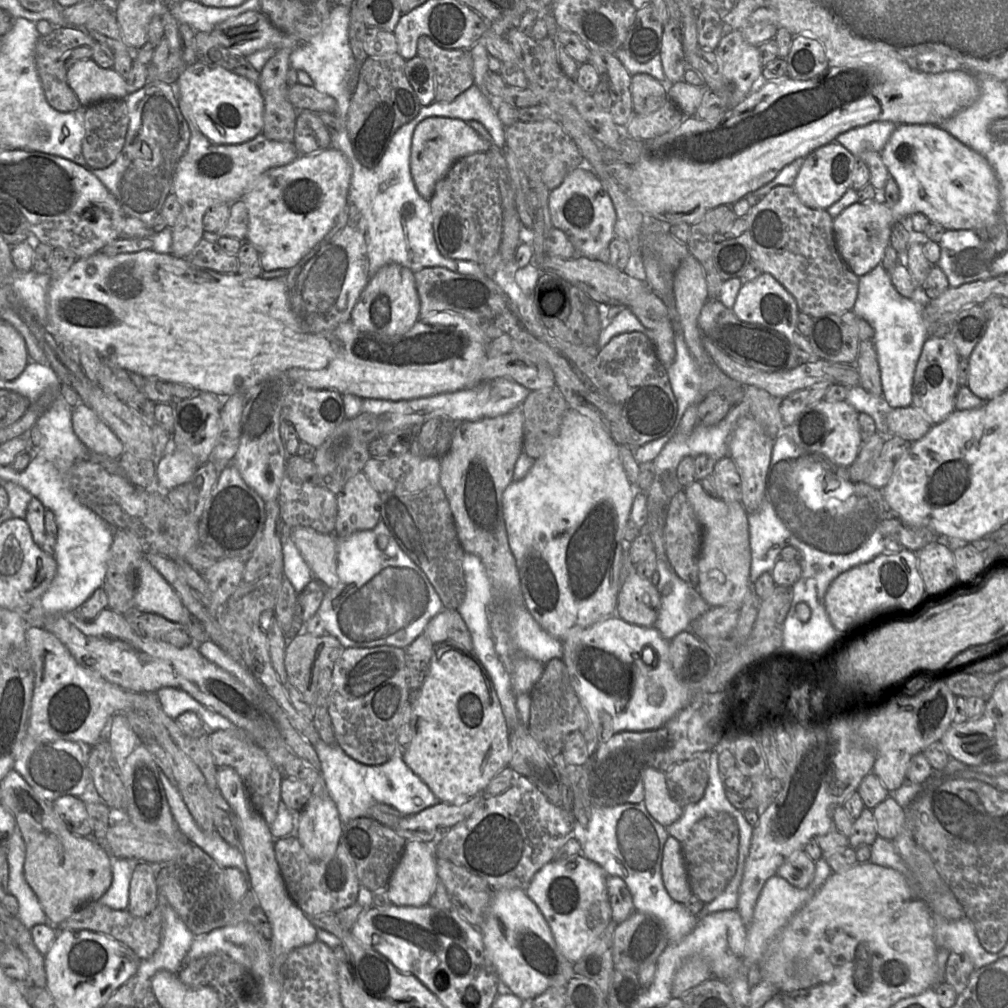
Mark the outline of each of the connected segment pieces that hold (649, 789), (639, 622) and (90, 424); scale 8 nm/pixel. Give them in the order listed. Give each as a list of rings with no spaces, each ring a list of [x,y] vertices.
[[[654,767],[644,770],[643,802],[650,815],[664,827],[676,822],[683,813],[683,807],[670,795],[665,772]]]
[[[631,572],[621,582],[616,614],[637,626],[652,627],[661,609],[661,594],[650,579]]]
[[[81,401],[72,408],[72,426],[75,435],[90,452],[110,459],[119,459],[124,453],[124,446],[119,438]]]

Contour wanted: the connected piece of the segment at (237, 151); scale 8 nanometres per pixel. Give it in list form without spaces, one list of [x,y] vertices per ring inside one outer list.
[[[178,93],[177,102],[189,127],[190,141],[185,154],[175,168],[172,180],[172,193],[177,197],[181,211],[172,227],[171,254],[178,258],[185,258],[202,239],[204,233],[203,217],[207,210],[217,204],[232,204],[239,200],[263,172],[293,162],[299,156],[299,152],[294,142],[270,140],[263,133],[242,144],[214,144],[199,131],[190,117],[189,106],[178,97]]]

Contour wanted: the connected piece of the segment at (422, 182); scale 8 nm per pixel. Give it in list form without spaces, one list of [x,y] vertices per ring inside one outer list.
[[[436,116],[425,118],[414,130],[410,154],[411,175],[418,193],[430,201],[437,182],[447,174],[457,160],[477,152],[486,153],[491,145],[492,142],[480,137],[461,119]]]

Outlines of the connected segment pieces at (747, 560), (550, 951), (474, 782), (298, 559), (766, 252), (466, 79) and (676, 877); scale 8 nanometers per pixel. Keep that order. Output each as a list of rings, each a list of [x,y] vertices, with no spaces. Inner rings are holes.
[[[693,481],[683,488],[695,515],[702,527],[702,548],[698,560],[697,590],[710,607],[740,608],[746,595],[752,592],[750,582],[751,551],[749,544],[748,513],[741,502],[725,502],[712,497],[702,488],[699,481]]]
[[[524,890],[494,891],[479,930],[499,982],[521,1000],[534,1000],[552,986],[566,986],[575,975],[574,963],[558,950],[548,922]]]
[[[452,640],[439,642],[434,644],[433,652],[430,660],[428,674],[420,687],[420,694],[411,710],[411,739],[402,753],[402,759],[409,769],[417,775],[432,791],[439,802],[443,803],[459,803],[466,802],[476,794],[482,793],[489,782],[506,766],[509,766],[510,745],[509,745],[509,728],[506,724],[500,702],[497,694],[489,679],[489,676],[482,663],[475,655],[474,651],[466,650],[464,647],[457,645]]]
[[[285,524],[284,529],[281,529],[284,577],[289,580],[294,590],[299,593],[314,576],[291,538],[291,529]]]
[[[776,186],[750,207],[744,217],[751,237],[751,261],[771,274],[796,300],[799,312],[810,317],[852,311],[857,277],[838,253],[833,218],[825,209],[806,206],[792,186]]]
[[[422,35],[417,42],[417,55],[428,60],[434,72],[435,101],[450,103],[473,85],[473,61],[468,49],[445,49]]]
[[[669,836],[665,842],[661,868],[664,886],[671,898],[678,903],[687,902],[692,890],[681,843],[674,837]]]

